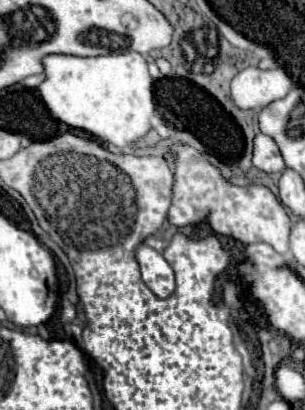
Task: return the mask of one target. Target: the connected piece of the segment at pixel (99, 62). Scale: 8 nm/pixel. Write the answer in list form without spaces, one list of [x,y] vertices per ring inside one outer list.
[[[110,53],[110,55],[98,55],[98,57],[46,55],[46,57],[42,57],[42,65],[44,65],[44,75],[46,75],[46,79],[38,85],[38,91],[40,91],[40,95],[42,95],[44,103],[46,103],[46,107],[50,109],[50,113],[52,113],[58,121],[62,121],[62,123],[66,123],[66,125],[70,125],[70,127],[84,129],[84,131],[96,135],[96,137],[102,141],[102,145],[112,143],[112,145],[118,145],[118,147],[126,147],[126,145],[130,145],[130,143],[142,139],[142,137],[148,133],[148,129],[150,129],[150,117],[152,117],[152,113],[154,113],[154,101],[152,101],[152,79],[150,79],[150,73],[148,73],[146,59],[144,59],[140,53]]]

